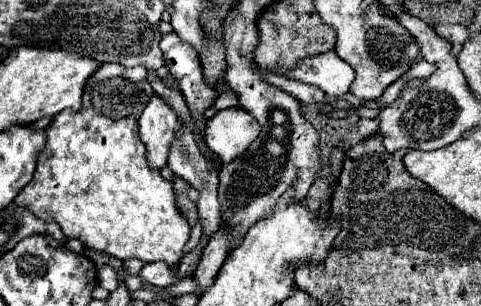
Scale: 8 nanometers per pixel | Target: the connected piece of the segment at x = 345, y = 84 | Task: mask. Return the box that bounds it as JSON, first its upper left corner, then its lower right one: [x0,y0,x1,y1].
[286,51,355,97]

